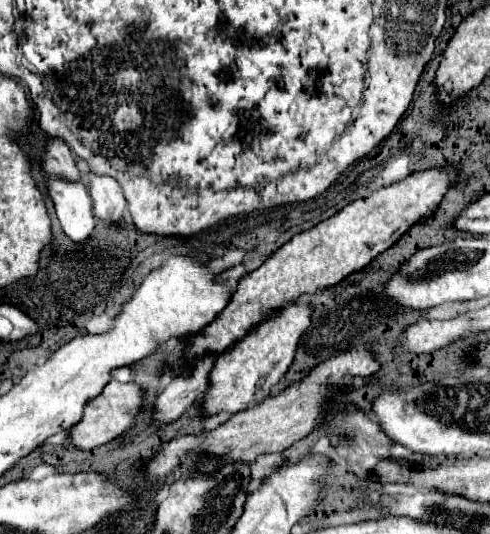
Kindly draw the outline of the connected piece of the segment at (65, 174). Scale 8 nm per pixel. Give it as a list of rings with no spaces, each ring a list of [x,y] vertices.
[[[53,138],[47,146],[47,152],[41,156],[43,162],[43,170],[49,176],[57,176],[69,182],[79,182],[81,180],[81,172],[73,160],[71,150],[67,148],[67,144],[63,144],[61,140]]]

